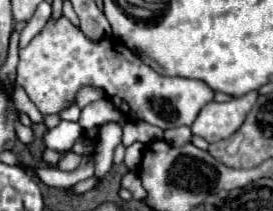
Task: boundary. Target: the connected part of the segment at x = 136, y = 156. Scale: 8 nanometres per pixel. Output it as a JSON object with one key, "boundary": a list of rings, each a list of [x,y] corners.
{"boundary":[[[133,142],[131,146],[127,146],[127,152],[125,152],[125,166],[127,166],[131,172],[139,172],[144,149],[145,145],[141,144],[141,142]]]}

